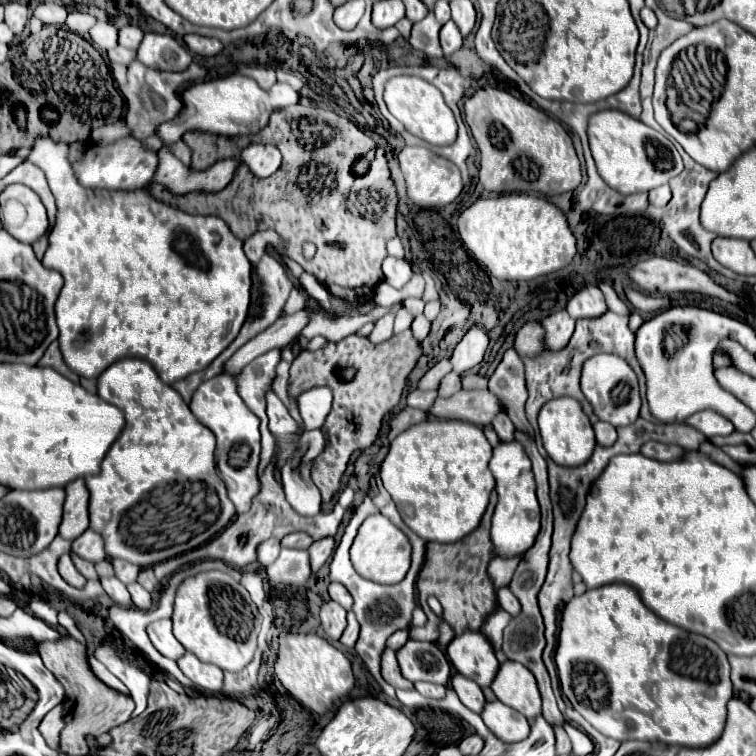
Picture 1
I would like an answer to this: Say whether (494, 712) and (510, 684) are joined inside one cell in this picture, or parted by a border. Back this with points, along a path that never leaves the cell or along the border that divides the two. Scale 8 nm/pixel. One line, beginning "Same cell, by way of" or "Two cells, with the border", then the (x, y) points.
Two cells, with the border (497, 700), (524, 715), (528, 722), (531, 723)

